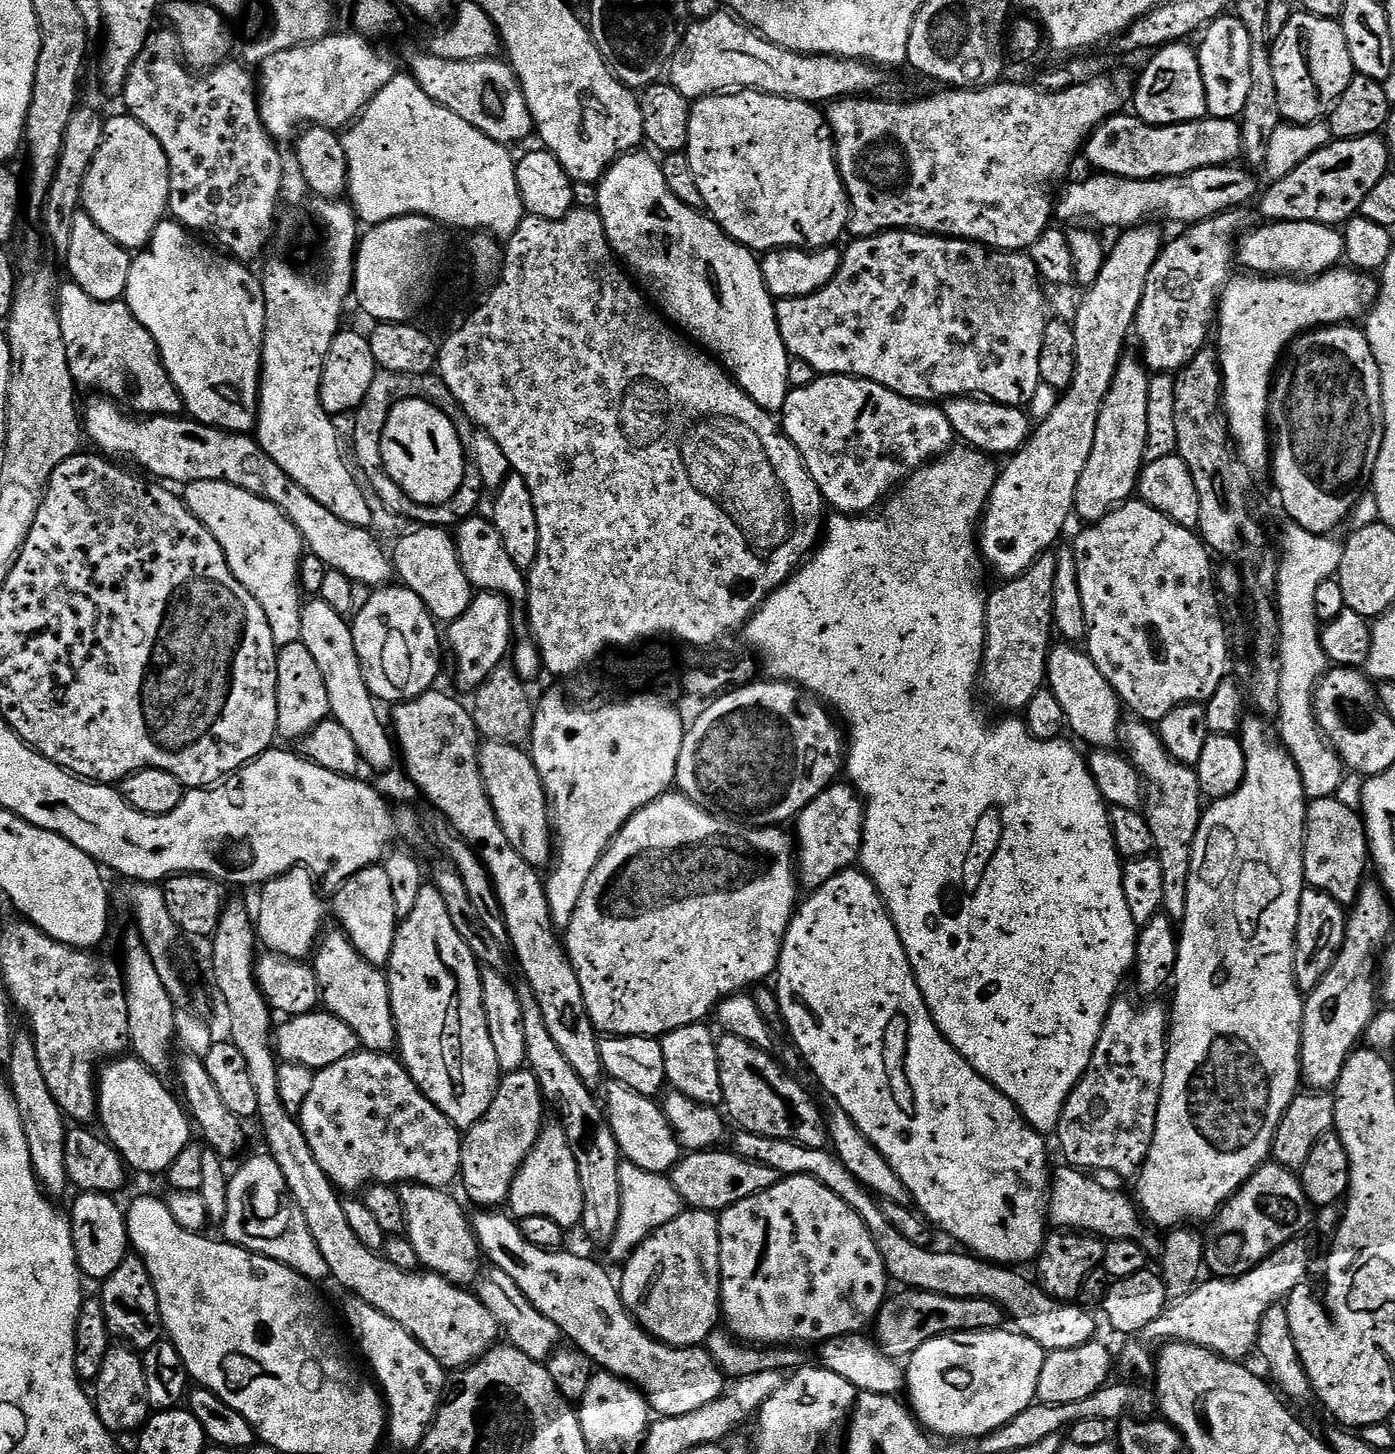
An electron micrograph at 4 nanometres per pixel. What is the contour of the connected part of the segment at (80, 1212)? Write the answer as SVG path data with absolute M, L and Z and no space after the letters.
M80 1192L72 1204L72 1241L76 1264L85 1277L103 1282L122 1266L125 1256L129 1255L128 1222L125 1209L115 1195L106 1192Z

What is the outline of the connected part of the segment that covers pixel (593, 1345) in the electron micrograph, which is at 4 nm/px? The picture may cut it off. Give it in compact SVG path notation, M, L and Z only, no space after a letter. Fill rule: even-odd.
M500 1210L477 1213L470 1223L481 1253L489 1260L487 1263L510 1274L510 1278L518 1282L518 1290L522 1290L567 1339L569 1336L573 1340L569 1341L587 1354L597 1369L635 1384L647 1396L651 1411L657 1417L685 1416L724 1395L726 1377L707 1347L674 1348L652 1339L628 1313L617 1281L608 1277L606 1269L569 1250L534 1246L534 1242L522 1234L519 1223L511 1215L503 1216Z

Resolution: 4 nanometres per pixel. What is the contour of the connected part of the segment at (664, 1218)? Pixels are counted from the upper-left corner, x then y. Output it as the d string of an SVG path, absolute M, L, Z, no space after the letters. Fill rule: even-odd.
M621 1161L619 1168L620 1214L618 1230L614 1238L606 1246L610 1259L623 1263L630 1253L640 1245L646 1237L666 1222L673 1221L684 1210L681 1196L672 1184L671 1179L663 1173L645 1172L628 1161Z

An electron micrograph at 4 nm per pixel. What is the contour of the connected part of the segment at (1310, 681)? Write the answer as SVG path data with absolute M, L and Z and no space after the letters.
M1289 523L1287 527L1284 532L1284 553L1279 553L1276 573L1275 601L1280 613L1280 667L1284 670L1284 686L1278 690L1278 735L1280 743L1287 748L1298 766L1305 797L1309 801L1326 800L1335 797L1338 786L1344 781L1346 769L1340 755L1320 731L1312 705L1316 685L1330 668L1330 661L1320 641L1322 624L1316 618L1314 594L1318 594L1322 574L1337 571L1338 544L1332 541L1331 535L1319 536L1294 523Z

